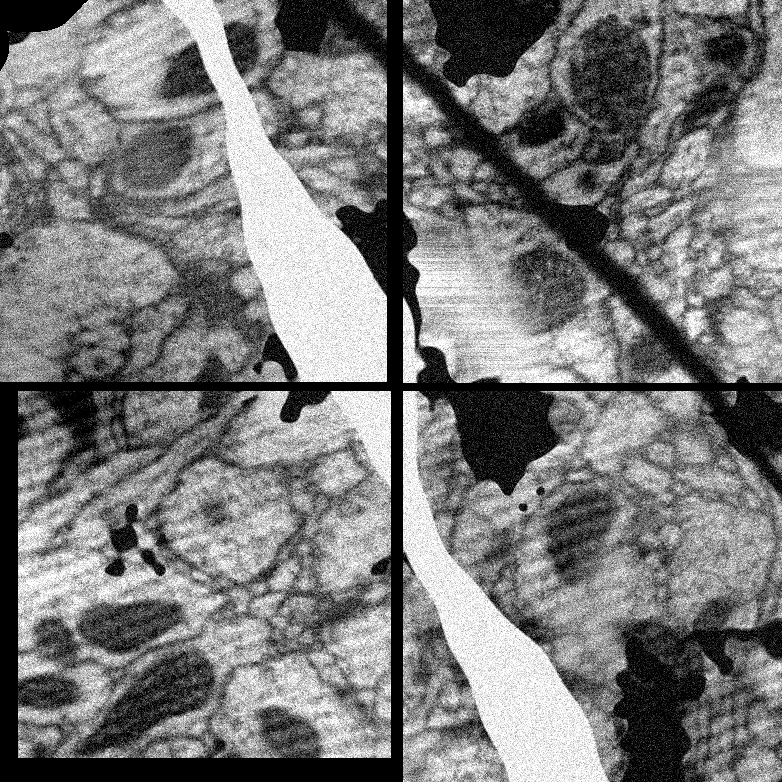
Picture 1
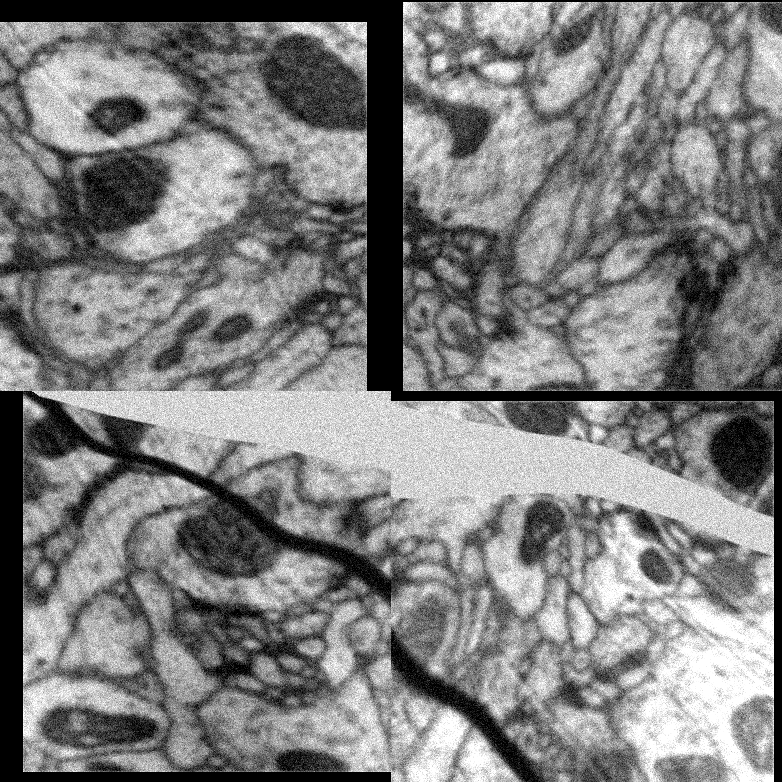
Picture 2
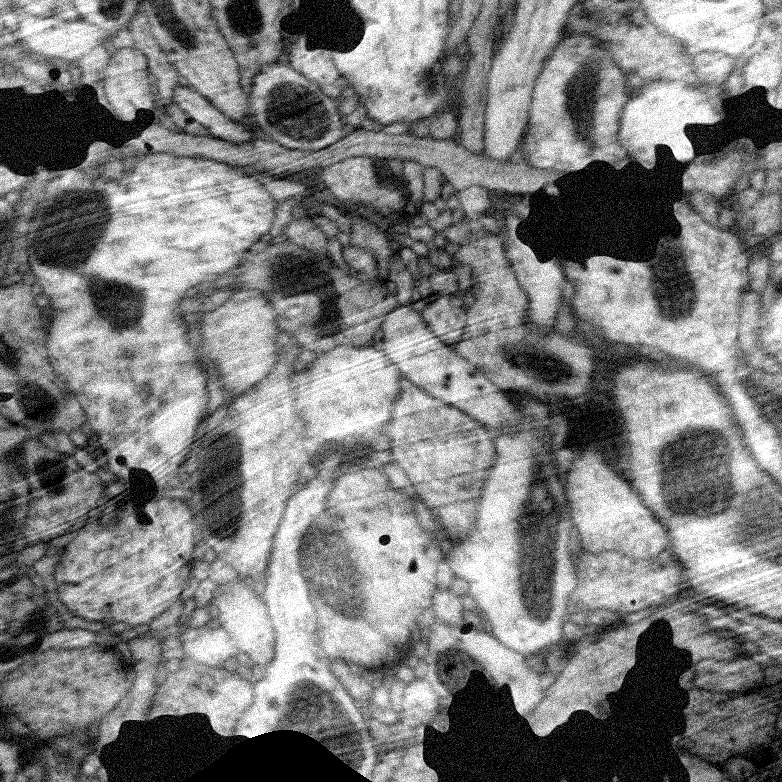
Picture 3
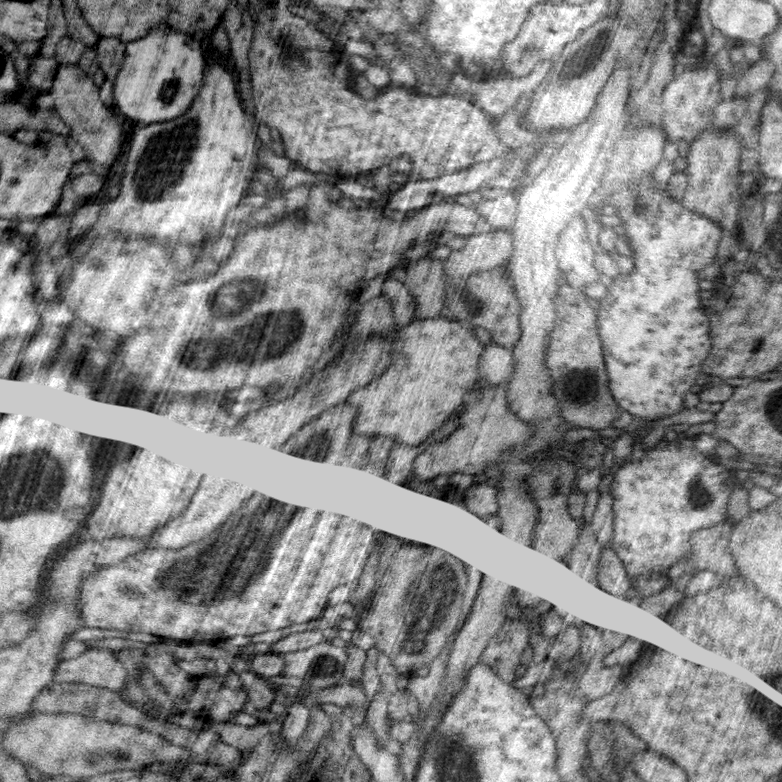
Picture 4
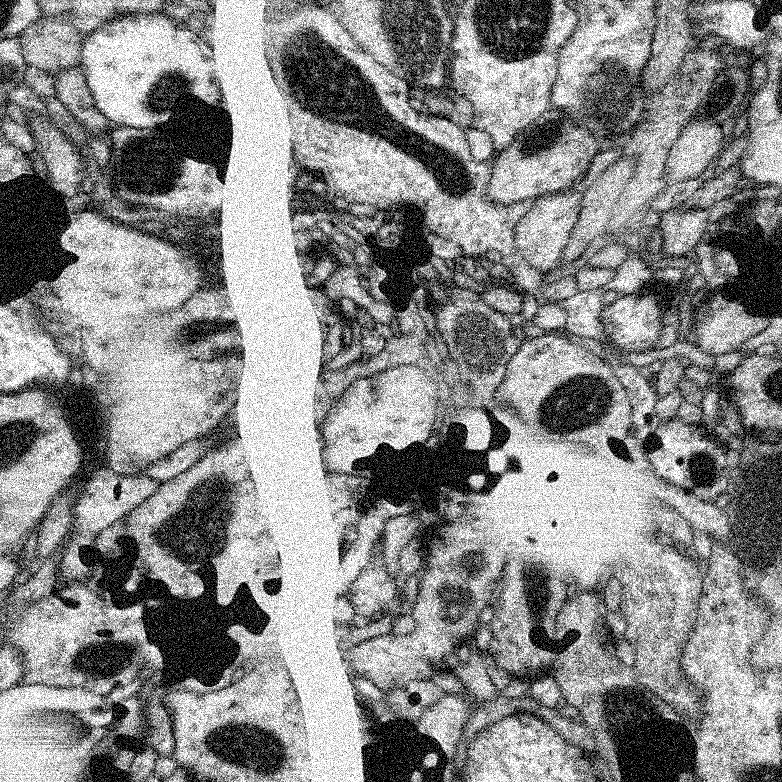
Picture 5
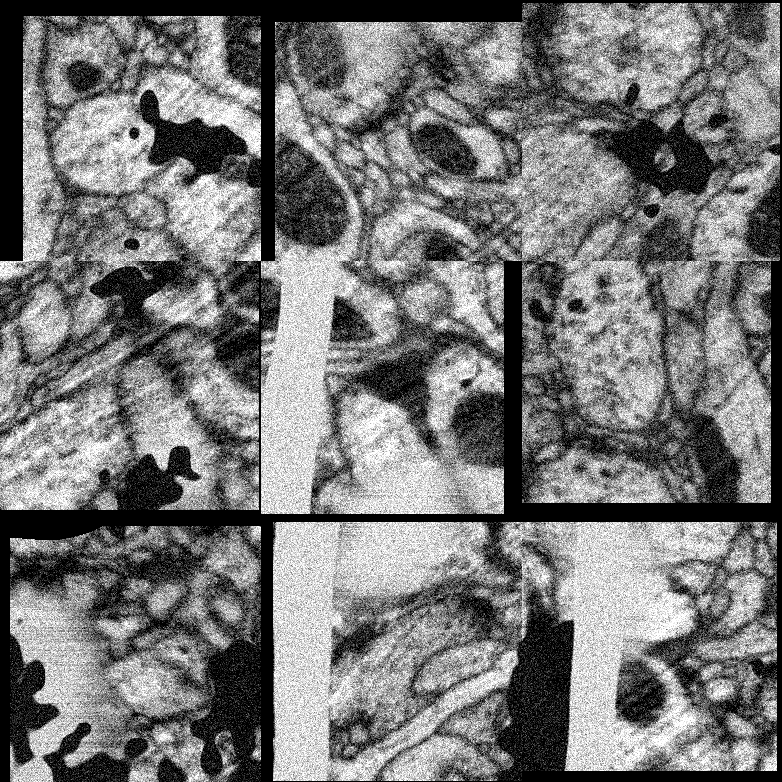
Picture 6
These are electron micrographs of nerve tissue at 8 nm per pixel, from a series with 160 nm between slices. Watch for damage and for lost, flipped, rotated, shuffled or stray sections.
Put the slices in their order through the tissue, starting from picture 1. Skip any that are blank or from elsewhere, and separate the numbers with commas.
1, 5, 2, 4, 6, 3

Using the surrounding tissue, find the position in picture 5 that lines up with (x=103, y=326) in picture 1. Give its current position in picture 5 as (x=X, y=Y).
(x=116, y=327)

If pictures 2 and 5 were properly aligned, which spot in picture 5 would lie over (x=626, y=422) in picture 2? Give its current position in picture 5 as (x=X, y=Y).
(x=662, y=390)

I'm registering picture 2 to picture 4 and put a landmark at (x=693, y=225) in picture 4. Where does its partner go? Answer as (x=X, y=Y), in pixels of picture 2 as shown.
(x=692, y=174)

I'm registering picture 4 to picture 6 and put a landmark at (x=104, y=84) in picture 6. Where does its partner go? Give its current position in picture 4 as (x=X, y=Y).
(x=453, y=311)

